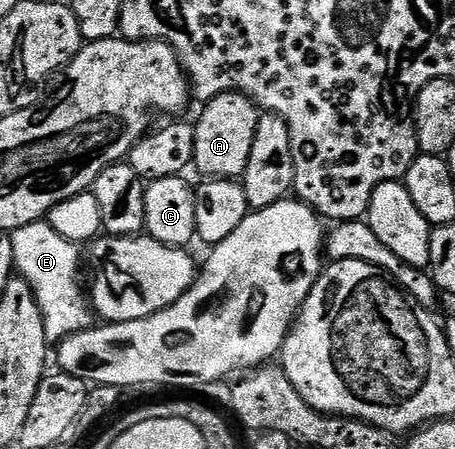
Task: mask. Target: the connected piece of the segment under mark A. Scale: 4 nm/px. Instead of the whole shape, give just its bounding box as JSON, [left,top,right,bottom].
[193,94,260,179]

